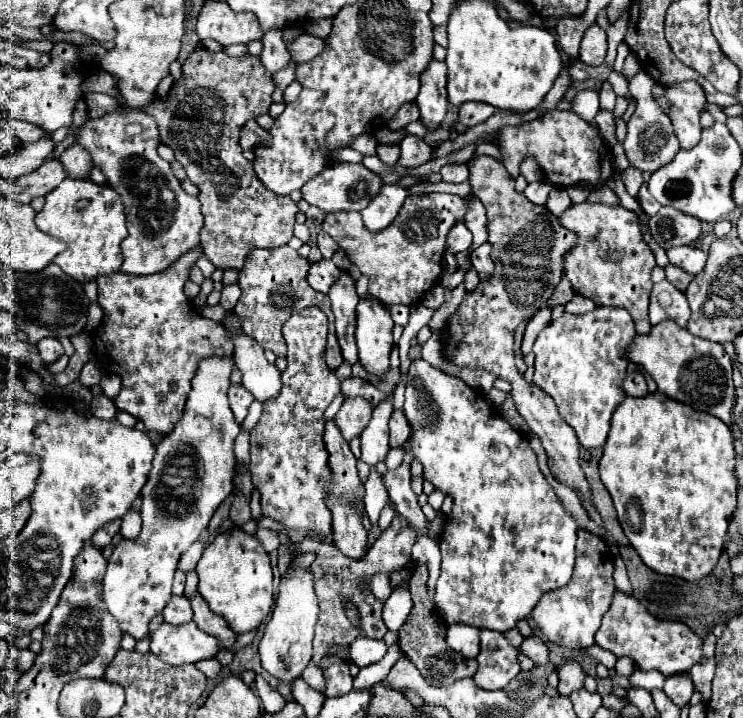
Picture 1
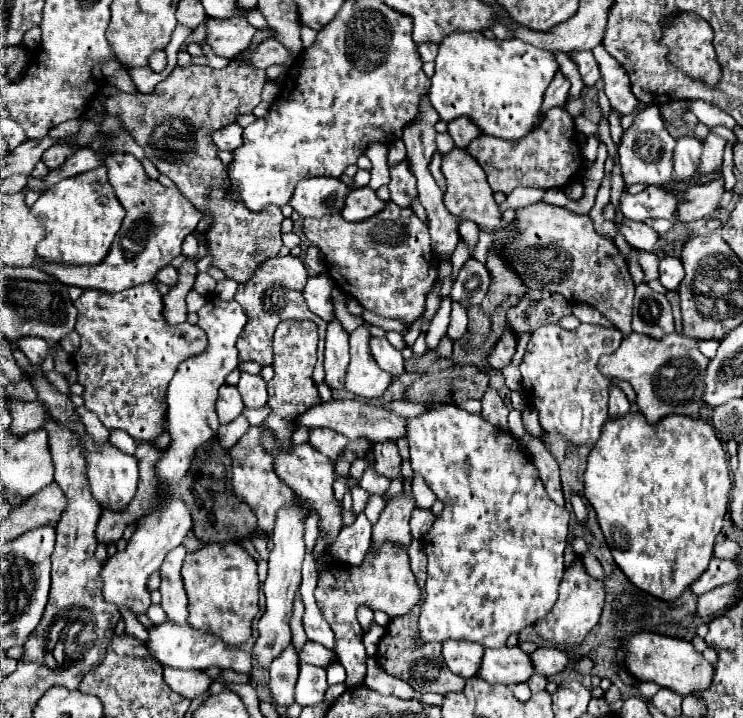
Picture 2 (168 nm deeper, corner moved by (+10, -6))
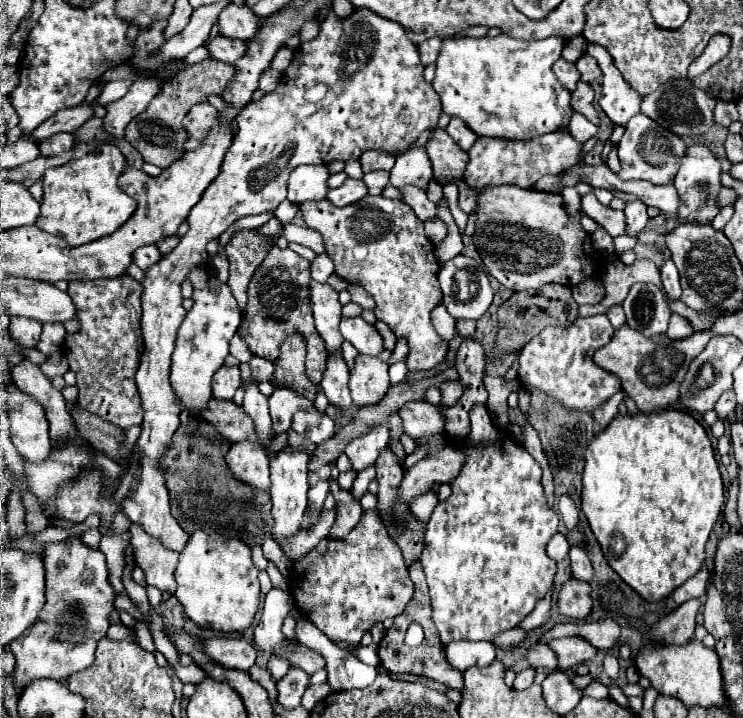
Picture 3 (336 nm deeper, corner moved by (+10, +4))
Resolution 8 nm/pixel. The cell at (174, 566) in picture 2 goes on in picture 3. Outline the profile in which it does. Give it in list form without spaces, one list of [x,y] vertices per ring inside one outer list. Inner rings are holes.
[[[132,524],[128,532],[132,536],[130,542],[134,546],[136,564],[144,570],[146,582],[150,586],[156,586],[160,592],[168,592],[170,596],[174,596],[176,592],[174,570],[178,562],[178,552],[166,548],[158,538],[146,534],[144,528],[138,524]]]

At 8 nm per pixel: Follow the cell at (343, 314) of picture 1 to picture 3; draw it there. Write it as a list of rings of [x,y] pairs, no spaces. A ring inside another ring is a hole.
[[[330,354],[320,386],[322,386],[324,394],[328,396],[330,404],[334,404],[342,410],[348,410],[352,404],[350,390],[348,390],[348,374],[350,374],[350,370],[348,370],[344,356],[342,354]]]

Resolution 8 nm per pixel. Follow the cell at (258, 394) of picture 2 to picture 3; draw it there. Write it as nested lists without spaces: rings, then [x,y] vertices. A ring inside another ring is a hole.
[[[244,382],[244,412],[254,420],[258,434],[262,434],[262,440],[272,436],[272,426],[270,426],[270,414],[268,414],[268,400],[266,396],[258,390],[258,382]]]

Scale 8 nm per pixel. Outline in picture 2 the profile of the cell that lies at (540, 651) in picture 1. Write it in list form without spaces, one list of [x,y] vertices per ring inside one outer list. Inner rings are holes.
[[[538,648],[536,652],[532,652],[532,662],[538,674],[550,678],[554,674],[564,672],[568,664],[568,654],[558,648]]]

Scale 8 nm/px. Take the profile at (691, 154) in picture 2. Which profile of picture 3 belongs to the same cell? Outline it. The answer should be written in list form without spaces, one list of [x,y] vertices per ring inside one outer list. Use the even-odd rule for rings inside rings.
[[[702,142],[690,144],[686,148],[686,152],[680,156],[680,170],[676,174],[674,186],[680,190],[680,196],[684,198],[684,206],[680,206],[680,210],[678,210],[678,218],[682,222],[704,224],[704,222],[714,220],[714,216],[718,214],[716,196],[722,188],[722,184],[720,184],[720,162]]]

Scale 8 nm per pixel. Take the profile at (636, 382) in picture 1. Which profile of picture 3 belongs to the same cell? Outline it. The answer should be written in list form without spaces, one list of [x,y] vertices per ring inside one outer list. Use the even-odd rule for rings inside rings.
[[[624,392],[614,394],[608,402],[604,402],[604,406],[600,406],[600,410],[596,410],[594,420],[596,420],[602,428],[606,428],[606,426],[608,426],[608,422],[616,416],[616,412],[618,412],[618,404],[620,404],[622,400],[624,400]]]

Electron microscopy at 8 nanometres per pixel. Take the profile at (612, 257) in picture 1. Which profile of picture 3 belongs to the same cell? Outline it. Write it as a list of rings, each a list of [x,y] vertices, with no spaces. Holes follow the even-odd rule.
[[[486,186],[484,198],[480,200],[476,232],[472,236],[486,270],[506,288],[518,292],[528,288],[540,288],[544,284],[556,282],[564,286],[578,286],[588,278],[602,278],[604,274],[604,256],[594,250],[590,234],[582,228],[580,222],[572,222],[570,214],[564,208],[560,194],[546,194],[534,188],[518,188],[518,186]]]

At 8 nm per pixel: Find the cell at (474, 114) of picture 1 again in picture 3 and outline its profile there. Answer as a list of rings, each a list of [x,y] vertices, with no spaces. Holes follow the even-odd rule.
[[[456,116],[450,120],[446,132],[452,136],[452,140],[454,140],[462,150],[470,150],[470,146],[472,146],[474,140],[478,138],[478,136],[466,126],[466,122],[460,120],[460,118],[456,118]]]

